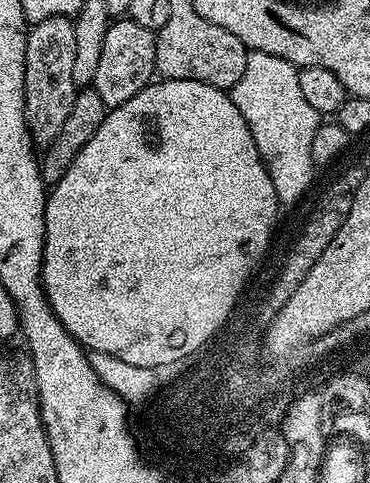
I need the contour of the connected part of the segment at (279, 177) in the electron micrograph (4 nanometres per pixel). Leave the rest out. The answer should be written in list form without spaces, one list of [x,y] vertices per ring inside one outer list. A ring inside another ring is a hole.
[[[266,52],[249,53],[246,60],[246,72],[238,84],[234,84],[230,91],[232,103],[242,112],[246,124],[250,128],[250,136],[260,153],[264,164],[271,166],[274,179],[276,201],[283,199],[285,203],[294,204],[297,195],[309,192],[312,182],[312,157],[310,144],[314,141],[314,132],[318,132],[322,115],[310,108],[309,102],[302,96],[302,88],[298,88],[298,69],[292,63],[282,60],[278,56],[270,56]]]

